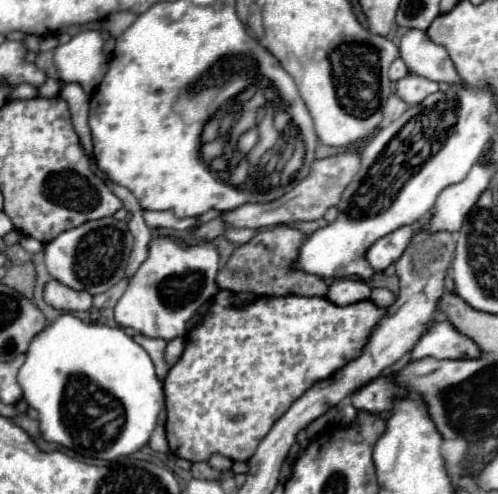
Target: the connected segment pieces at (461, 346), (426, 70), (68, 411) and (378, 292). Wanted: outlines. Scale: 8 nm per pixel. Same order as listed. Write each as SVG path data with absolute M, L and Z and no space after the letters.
M447 320L431 322L425 334L417 340L413 350L409 352L411 360L421 360L433 356L437 360L457 360L457 358L477 358L481 350L475 346L473 340L459 334Z
M407 30L401 38L399 50L409 72L415 72L435 82L459 82L457 70L447 50L435 44L425 30Z
M69 312L57 316L45 326L45 330L41 330L41 334L31 340L17 382L23 388L25 402L39 412L39 428L45 440L75 450L81 456L101 460L113 460L143 448L149 442L165 402L163 384L155 374L149 354L131 336L127 336L123 328L83 322Z
M375 288L375 290L371 292L371 302L373 302L375 306L379 306L379 308L389 308L389 306L395 302L395 294L391 294L391 292L385 290L385 288Z

